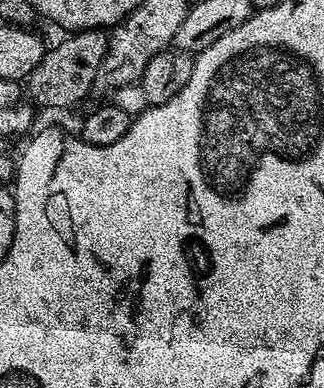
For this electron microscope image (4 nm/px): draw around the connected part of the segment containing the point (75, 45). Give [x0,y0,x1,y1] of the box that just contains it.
[27,29,109,109]

